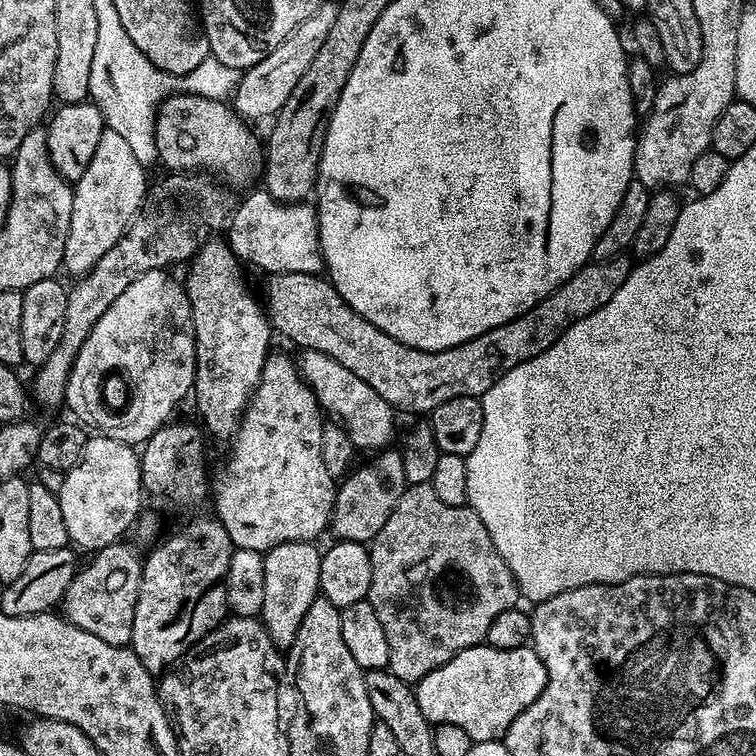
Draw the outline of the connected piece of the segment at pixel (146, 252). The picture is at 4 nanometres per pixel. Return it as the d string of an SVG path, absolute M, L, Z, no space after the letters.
M178 172L168 174L165 180L160 180L157 184L155 181L151 185L144 203L136 213L136 219L128 225L122 238L118 238L118 242L110 246L110 250L106 250L102 258L98 258L98 262L87 274L73 283L76 285L68 288L66 322L62 322L62 338L58 338L58 346L54 346L54 354L50 354L50 358L46 358L46 362L42 362L35 369L36 377L32 380L32 388L30 384L30 392L35 403L37 400L44 408L56 408L59 404L61 407L65 403L64 395L68 389L70 370L74 366L74 358L78 358L78 350L82 350L82 342L90 338L90 330L94 330L94 322L98 322L98 318L102 318L102 314L110 310L114 298L118 298L118 294L122 294L122 290L126 290L130 282L134 282L134 278L142 278L142 274L150 270L164 270L172 266L168 264L180 264L183 260L184 263L191 261L192 257L200 251L200 247L207 244L213 234L219 233L216 231L220 227L221 231L229 223L229 217L234 209L234 200L232 202L232 196L223 188L225 187L223 183L220 185L215 182L220 183L208 174Z

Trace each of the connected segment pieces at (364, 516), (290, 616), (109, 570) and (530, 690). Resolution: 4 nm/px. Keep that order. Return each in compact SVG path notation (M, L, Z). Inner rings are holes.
M390 448L375 456L377 457L374 460L360 468L358 466L339 483L330 525L335 539L369 543L382 530L390 511L404 492L407 480L399 451Z
M286 542L264 553L266 602L262 602L259 619L277 649L291 649L294 638L298 634L298 626L302 626L302 618L306 618L306 610L310 610L310 602L314 602L319 593L322 552L316 547L317 545L312 542Z
M117 542L97 551L91 557L93 560L77 571L64 595L62 615L68 623L94 634L94 638L102 638L102 642L128 646L132 642L134 606L144 566L141 553L124 543Z
M485 642L454 654L450 662L430 670L415 681L414 691L429 724L458 726L475 742L503 738L514 718L542 694L547 681L546 666L532 647L498 650Z

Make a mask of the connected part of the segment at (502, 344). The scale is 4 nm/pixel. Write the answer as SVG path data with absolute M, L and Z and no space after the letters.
M621 254L613 260L586 263L526 314L494 330L486 330L486 334L470 338L470 342L437 352L423 352L398 342L398 338L390 338L390 334L378 330L378 326L358 315L340 297L331 280L320 274L269 275L264 296L262 292L262 303L269 324L290 343L297 344L297 349L318 350L318 354L326 354L334 358L334 362L342 362L350 374L358 374L370 390L382 394L397 413L430 414L442 406L442 402L450 402L450 398L483 397L484 392L502 378L502 374L530 358L538 358L538 354L550 350L550 346L558 342L565 328L606 306L606 302L618 294L618 286L622 286L632 273L634 264L628 258Z

